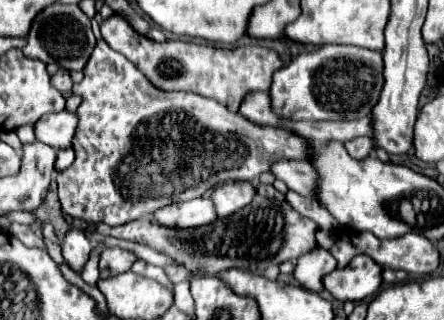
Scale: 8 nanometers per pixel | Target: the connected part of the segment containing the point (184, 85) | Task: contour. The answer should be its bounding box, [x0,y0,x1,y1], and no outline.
[100,16,282,112]

